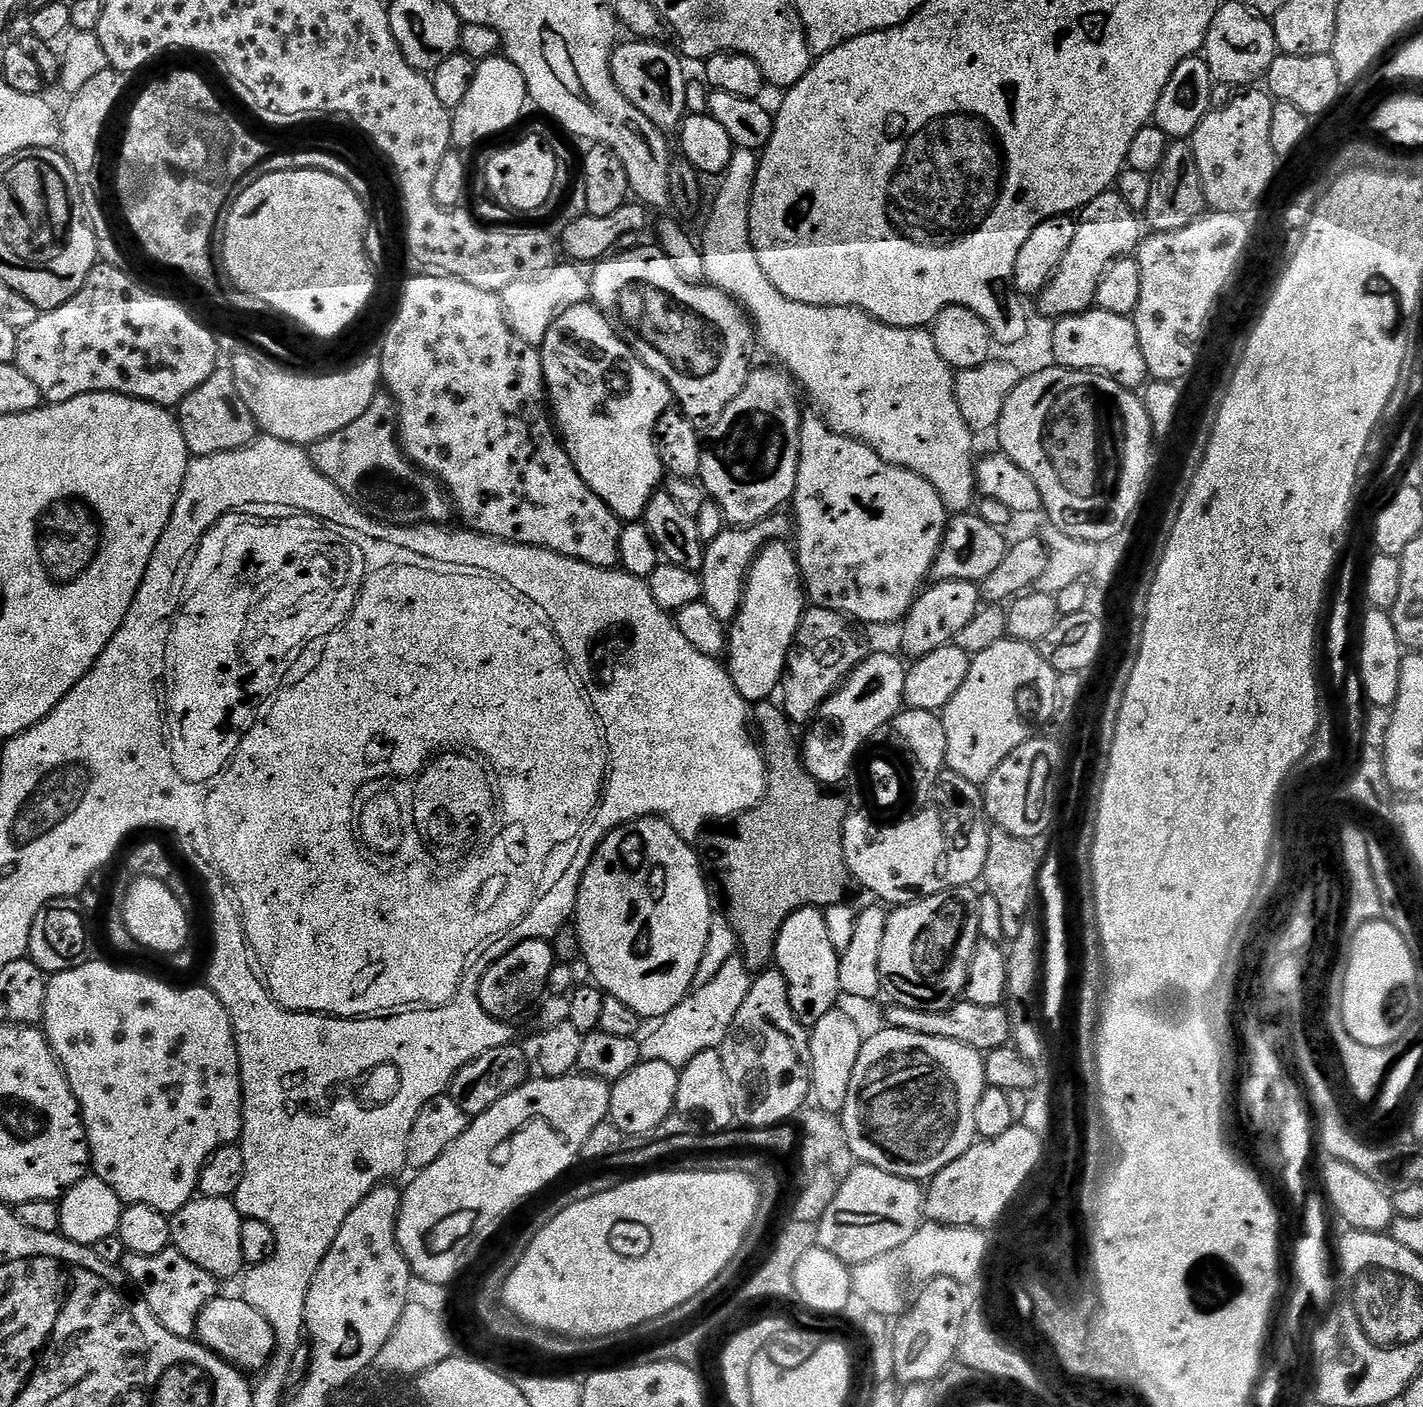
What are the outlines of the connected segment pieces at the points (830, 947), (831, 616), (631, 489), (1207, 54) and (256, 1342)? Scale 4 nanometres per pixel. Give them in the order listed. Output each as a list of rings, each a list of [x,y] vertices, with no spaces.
[[[803,908],[797,912],[792,912],[790,918],[786,918],[786,922],[782,922],[782,930],[776,939],[776,958],[775,967],[786,978],[788,983],[788,993],[790,994],[790,1006],[794,1010],[794,1014],[798,1018],[798,1022],[805,1026],[811,1026],[818,1022],[818,1018],[823,1018],[825,1014],[830,1014],[837,1007],[836,999],[841,999],[840,979],[838,978],[838,970],[840,969],[840,953],[834,950],[834,942],[830,942],[830,933],[826,930],[826,918],[823,911],[819,908]]]
[[[809,607],[804,613],[800,629],[788,650],[786,671],[782,681],[784,715],[796,724],[807,725],[819,713],[837,688],[847,680],[852,671],[863,662],[866,649],[856,632],[843,616],[825,608]]]
[[[591,302],[570,306],[556,317],[555,322],[550,326],[550,330],[546,330],[546,338],[543,344],[539,345],[542,366],[544,367],[546,400],[550,405],[551,415],[554,417],[555,427],[562,437],[563,446],[567,450],[569,458],[574,462],[578,474],[586,482],[586,486],[590,486],[590,490],[594,490],[594,494],[598,494],[598,498],[602,498],[602,502],[606,502],[606,506],[610,506],[612,513],[620,517],[621,521],[637,520],[640,522],[644,518],[644,509],[648,507],[648,503],[652,501],[652,497],[656,495],[666,476],[664,463],[658,458],[658,450],[654,442],[654,429],[658,418],[662,418],[664,411],[673,407],[674,401],[670,386],[666,386],[666,382],[662,378],[658,378],[658,374],[654,374],[654,370],[650,370],[634,355],[631,344],[617,329],[616,333],[612,327],[614,327],[613,321]]]
[[[1239,2],[1221,3],[1220,9],[1214,14],[1214,22],[1210,22],[1210,30],[1206,34],[1206,42],[1202,49],[1204,61],[1210,66],[1210,74],[1215,83],[1233,86],[1239,86],[1239,84],[1244,84],[1240,86],[1255,85],[1267,77],[1277,54],[1276,35],[1269,21],[1263,20],[1261,16],[1250,14],[1250,10],[1246,10],[1246,6],[1242,6]]]
[[[218,1294],[196,1316],[195,1339],[221,1356],[228,1364],[234,1364],[245,1373],[263,1373],[275,1353],[274,1329],[254,1306],[247,1304],[239,1295]]]

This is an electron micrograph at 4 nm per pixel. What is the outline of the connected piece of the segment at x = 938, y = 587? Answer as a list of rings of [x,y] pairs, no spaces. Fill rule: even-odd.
[[[942,580],[933,585],[933,588],[928,586],[921,591],[902,621],[904,633],[900,636],[900,644],[904,647],[905,657],[919,658],[934,654],[934,650],[953,643],[956,635],[969,622],[974,622],[981,610],[982,588],[979,583],[970,580]]]

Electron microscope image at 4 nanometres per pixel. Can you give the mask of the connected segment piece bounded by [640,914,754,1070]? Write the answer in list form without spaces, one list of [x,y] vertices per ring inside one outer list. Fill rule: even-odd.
[[[713,915],[710,938],[706,938],[706,954],[702,954],[702,962],[698,962],[701,974],[713,976],[704,985],[701,983],[685,1000],[678,1002],[678,1006],[674,1006],[674,1010],[670,1010],[670,1014],[666,1014],[653,1027],[657,1028],[640,1040],[641,1060],[666,1062],[666,1066],[674,1066],[679,1070],[685,1068],[694,1054],[702,1054],[711,1048],[719,1049],[742,1002],[746,1002],[746,994],[750,994],[754,979],[753,973],[748,971],[739,955],[728,960],[728,955],[732,951],[735,953],[737,948],[734,926],[730,926],[724,915]]]

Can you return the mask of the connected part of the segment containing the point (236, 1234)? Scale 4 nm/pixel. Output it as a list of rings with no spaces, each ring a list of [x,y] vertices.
[[[193,1198],[182,1210],[171,1213],[172,1243],[194,1266],[206,1270],[206,1274],[215,1276],[224,1282],[231,1276],[239,1277],[246,1265],[242,1258],[242,1217],[235,1203],[229,1198]]]

